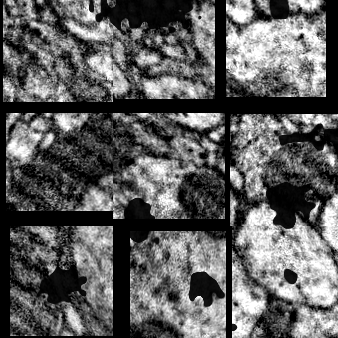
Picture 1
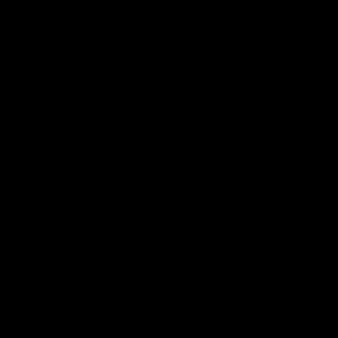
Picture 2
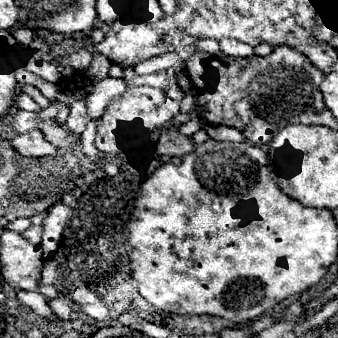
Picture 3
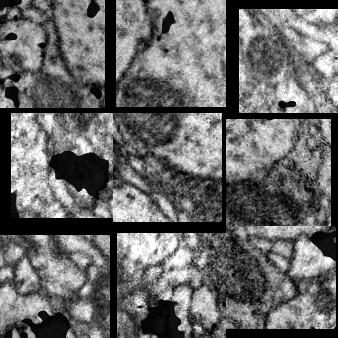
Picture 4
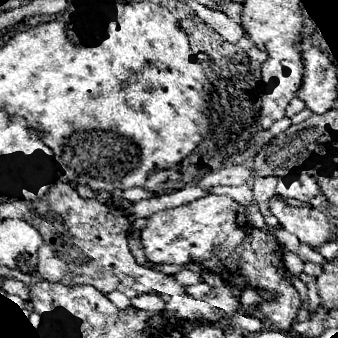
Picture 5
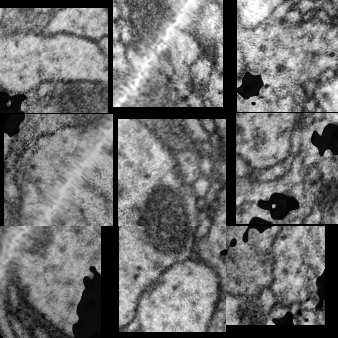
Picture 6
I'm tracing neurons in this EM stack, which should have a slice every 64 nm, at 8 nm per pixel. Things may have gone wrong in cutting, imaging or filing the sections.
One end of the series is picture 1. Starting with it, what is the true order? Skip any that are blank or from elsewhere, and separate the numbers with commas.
1, 3, 4, 5, 6

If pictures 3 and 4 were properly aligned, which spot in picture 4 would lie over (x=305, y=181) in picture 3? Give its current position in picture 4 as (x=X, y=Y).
(x=131, y=36)

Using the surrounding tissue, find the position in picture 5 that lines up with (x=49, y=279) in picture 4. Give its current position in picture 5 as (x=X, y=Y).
(x=219, y=323)

